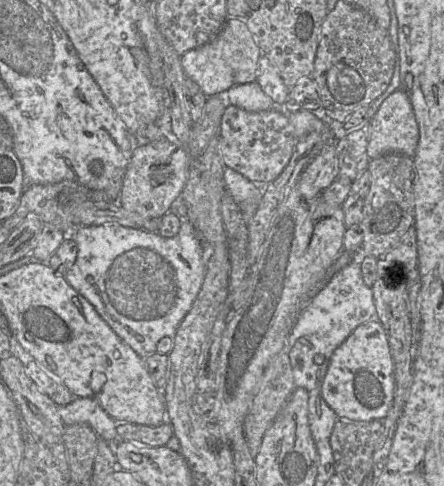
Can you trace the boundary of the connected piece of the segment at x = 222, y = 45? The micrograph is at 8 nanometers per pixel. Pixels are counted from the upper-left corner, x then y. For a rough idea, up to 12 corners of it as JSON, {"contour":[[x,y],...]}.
{"contour":[[228,17],[206,44],[180,56],[207,96],[256,81],[262,55]]}

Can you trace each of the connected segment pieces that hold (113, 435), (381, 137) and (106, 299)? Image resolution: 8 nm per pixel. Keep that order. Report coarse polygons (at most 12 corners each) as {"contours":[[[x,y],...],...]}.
{"contours":[[[94,398],[58,406],[65,426],[87,423],[118,443],[117,422]],[[407,92],[370,119],[367,155],[414,157],[419,127]],[[83,226],[68,284],[143,360],[173,339],[207,246]]]}

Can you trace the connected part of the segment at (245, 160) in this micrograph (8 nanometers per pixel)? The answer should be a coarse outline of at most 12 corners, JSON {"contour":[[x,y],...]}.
{"contour":[[227,105],[218,132],[224,166],[261,186],[298,140],[282,107]]}

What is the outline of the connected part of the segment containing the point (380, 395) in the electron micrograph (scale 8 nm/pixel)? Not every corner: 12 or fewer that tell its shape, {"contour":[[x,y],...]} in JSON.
{"contour":[[380,322],[333,352],[321,394],[339,419],[382,420],[395,394]]}

